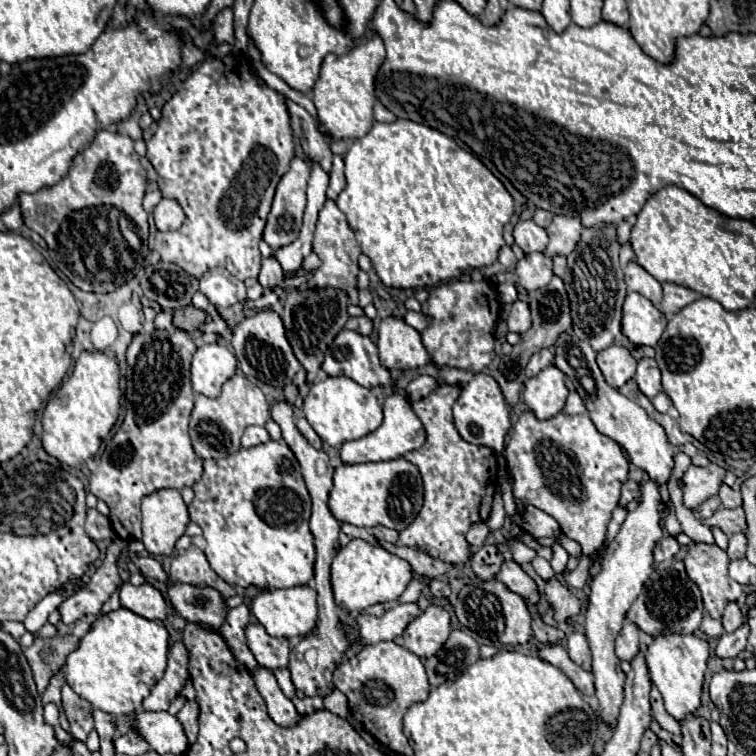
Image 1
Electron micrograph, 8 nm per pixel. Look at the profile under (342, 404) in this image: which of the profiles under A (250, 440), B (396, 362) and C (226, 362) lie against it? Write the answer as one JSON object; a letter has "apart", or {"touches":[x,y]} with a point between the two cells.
{"A":"apart","B":"apart","C":"apart"}

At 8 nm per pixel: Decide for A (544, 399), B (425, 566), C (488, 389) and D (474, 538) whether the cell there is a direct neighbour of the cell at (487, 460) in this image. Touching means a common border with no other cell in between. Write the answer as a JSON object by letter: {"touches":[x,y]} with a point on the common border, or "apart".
{"A":"apart","B":{"touches":[425,552]},"C":{"touches":[460,434]},"D":{"touches":[468,530]}}

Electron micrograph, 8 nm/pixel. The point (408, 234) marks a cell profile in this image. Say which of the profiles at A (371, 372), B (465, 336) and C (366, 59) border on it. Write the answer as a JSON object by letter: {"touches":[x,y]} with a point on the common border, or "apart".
{"A":"apart","B":{"touches":[447,281]},"C":{"touches":[364,134]}}

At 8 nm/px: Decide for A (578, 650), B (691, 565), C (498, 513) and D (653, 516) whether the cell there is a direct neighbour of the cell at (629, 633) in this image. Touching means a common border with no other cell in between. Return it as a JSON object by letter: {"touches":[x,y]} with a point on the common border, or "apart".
{"A":"apart","B":"apart","C":"apart","D":{"touches":[614,642]}}

